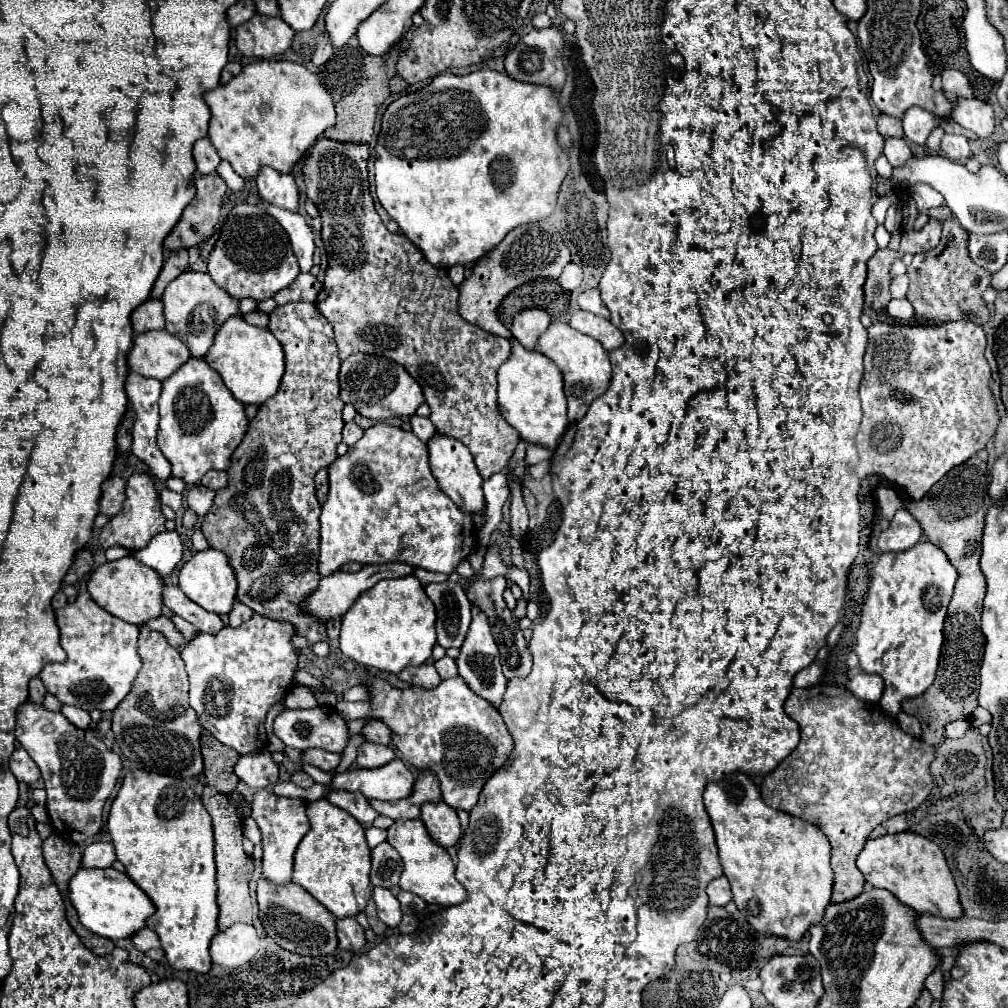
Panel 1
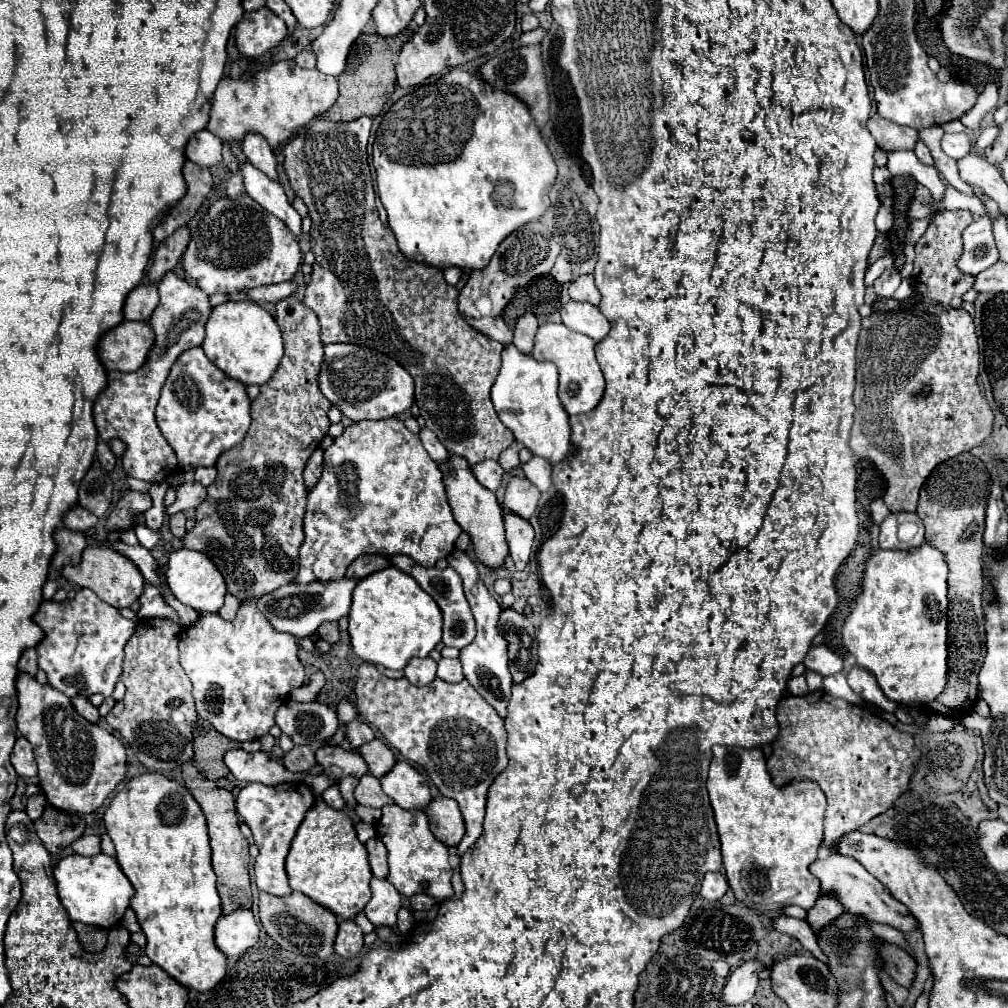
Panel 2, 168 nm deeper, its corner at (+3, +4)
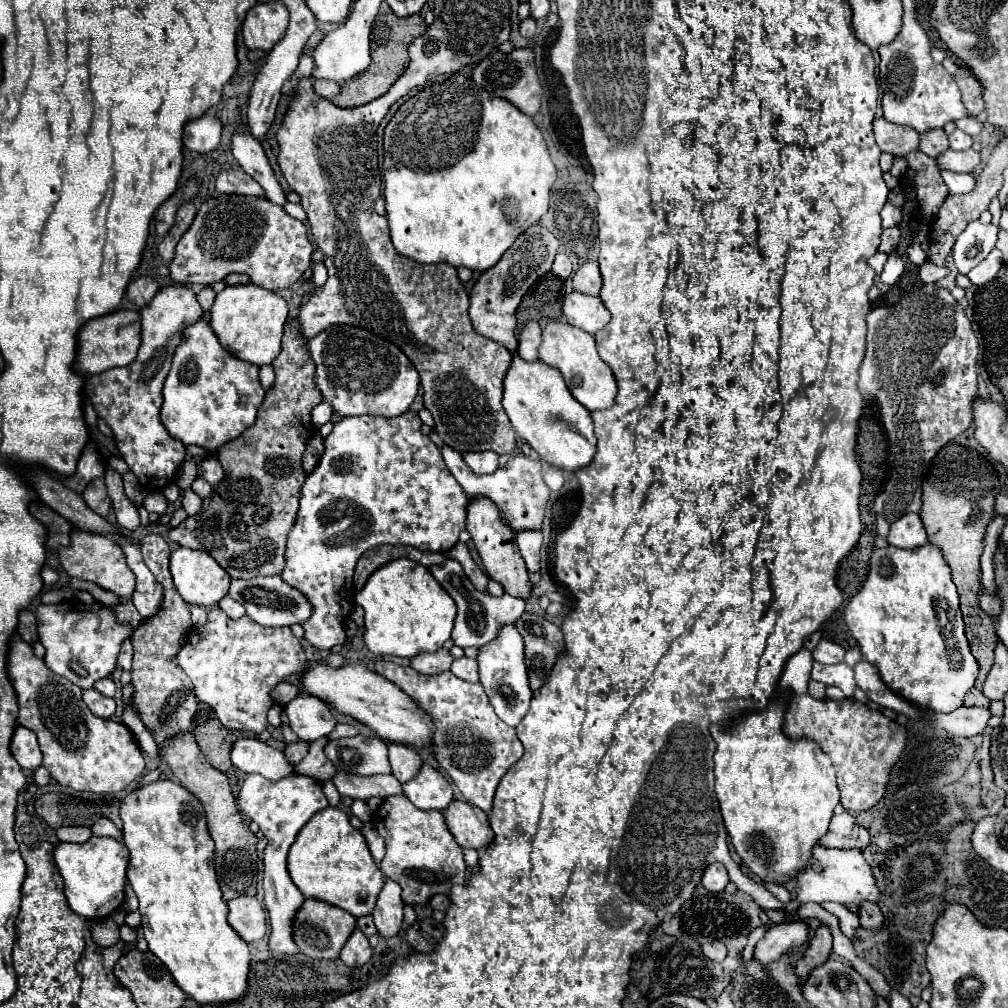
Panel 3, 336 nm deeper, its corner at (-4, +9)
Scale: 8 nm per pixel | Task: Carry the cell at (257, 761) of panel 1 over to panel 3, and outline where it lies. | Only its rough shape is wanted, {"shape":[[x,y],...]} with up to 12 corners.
{"shape":[[258,738],[236,740],[232,764],[268,780],[294,772],[280,750]]}

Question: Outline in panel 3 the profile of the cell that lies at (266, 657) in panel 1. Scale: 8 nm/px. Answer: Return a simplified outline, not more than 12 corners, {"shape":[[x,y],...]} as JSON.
{"shape":[[218,606],[178,666],[226,728],[268,726],[270,690],[304,670],[290,628]]}

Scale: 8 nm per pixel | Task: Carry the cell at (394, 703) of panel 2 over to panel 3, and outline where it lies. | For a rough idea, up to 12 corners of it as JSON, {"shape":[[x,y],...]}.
{"shape":[[386,660],[376,672],[434,718],[432,752],[488,812],[522,758],[482,684]]}

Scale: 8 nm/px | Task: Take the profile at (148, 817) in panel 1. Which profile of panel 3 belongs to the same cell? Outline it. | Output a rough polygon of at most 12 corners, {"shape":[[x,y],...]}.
{"shape":[[200,800],[120,806],[148,948],[198,1004],[246,996]]}

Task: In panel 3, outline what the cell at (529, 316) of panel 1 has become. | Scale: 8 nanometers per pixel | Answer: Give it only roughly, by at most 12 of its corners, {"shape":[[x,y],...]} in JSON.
{"shape":[[528,322],[520,334],[518,356],[538,360],[540,326]]}

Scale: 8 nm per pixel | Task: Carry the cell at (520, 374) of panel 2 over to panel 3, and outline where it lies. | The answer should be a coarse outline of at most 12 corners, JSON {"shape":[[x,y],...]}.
{"shape":[[514,356],[502,406],[540,460],[596,454],[590,412],[556,368]]}

